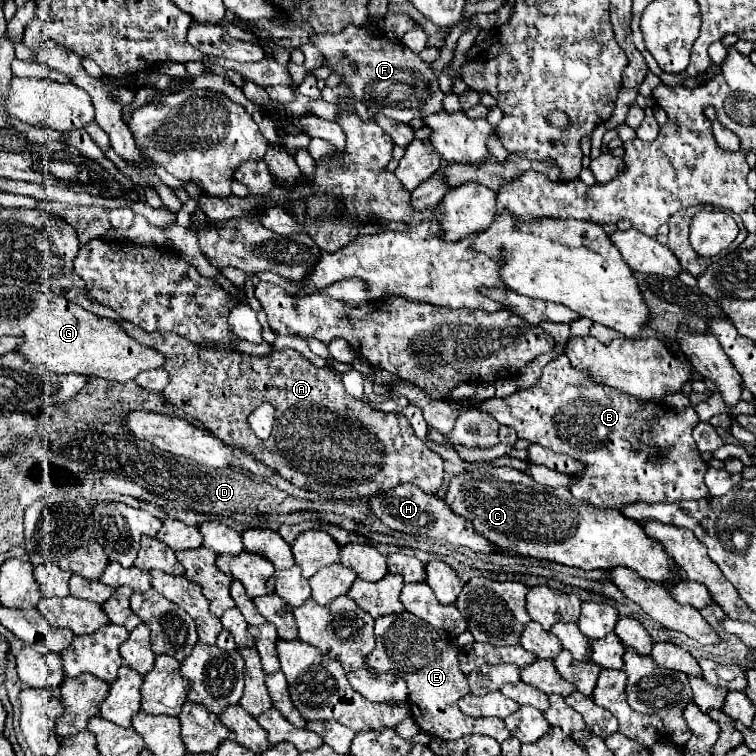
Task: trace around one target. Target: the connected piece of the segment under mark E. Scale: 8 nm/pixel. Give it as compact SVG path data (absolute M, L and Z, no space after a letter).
M410 612L388 614L376 620L374 634L376 648L368 656L368 664L374 672L390 672L406 680L407 702L412 718L422 728L422 732L442 740L458 740L470 734L486 734L500 744L510 736L504 720L470 718L458 710L458 698L470 692L466 676L458 668L458 646L444 640L428 622Z

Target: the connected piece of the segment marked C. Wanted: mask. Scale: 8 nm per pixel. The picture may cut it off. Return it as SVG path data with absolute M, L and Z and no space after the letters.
M482 466L454 476L444 502L454 514L470 520L480 536L486 536L486 540L504 552L552 560L582 570L626 566L652 582L664 582L676 566L662 544L648 538L638 522L622 516L616 508L600 510L586 502L576 504L568 488L542 486L526 472L510 466Z

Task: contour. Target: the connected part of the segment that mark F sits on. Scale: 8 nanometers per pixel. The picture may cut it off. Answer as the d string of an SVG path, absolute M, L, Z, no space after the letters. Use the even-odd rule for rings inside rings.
M346 26L336 36L316 36L314 44L326 56L326 66L344 74L342 80L344 80L344 84L348 84L352 88L356 100L362 102L366 108L372 108L376 114L384 114L388 118L408 124L414 118L424 118L434 112L440 112L444 108L444 104L442 104L444 92L440 90L438 78L434 76L430 64L422 62L422 58L416 52L408 50L402 44L396 44L396 42L392 44L384 38L370 38L364 28L356 28L356 26ZM350 64L356 64L358 70L352 70Z

